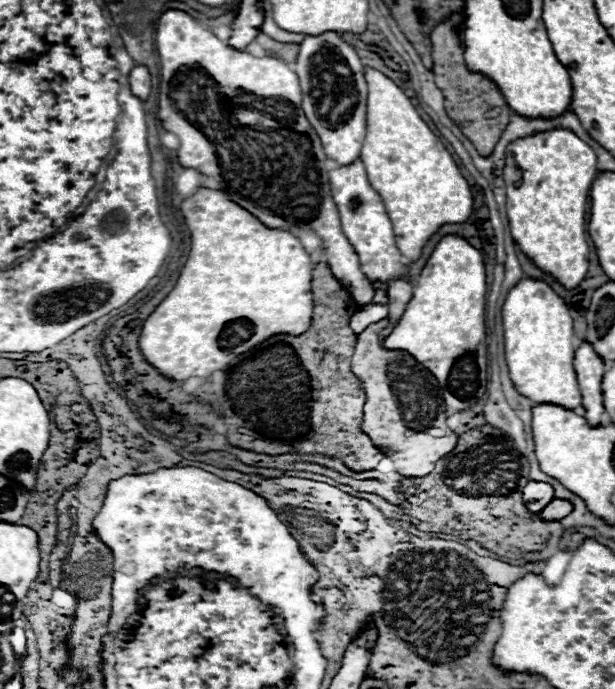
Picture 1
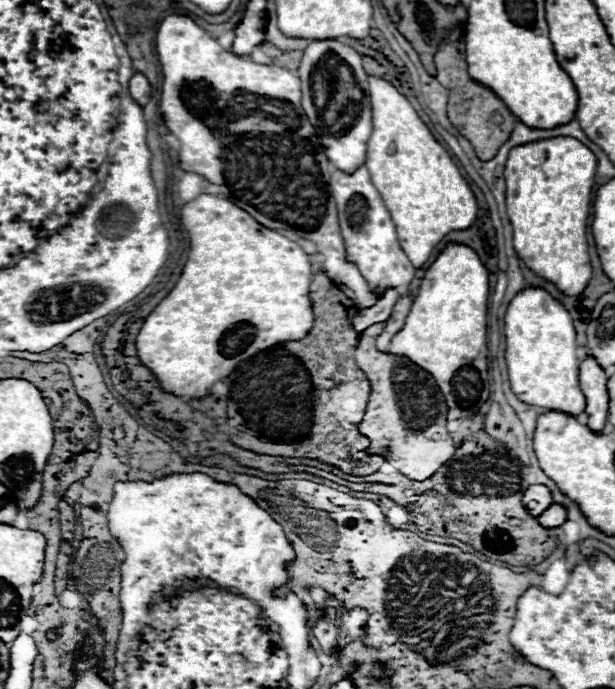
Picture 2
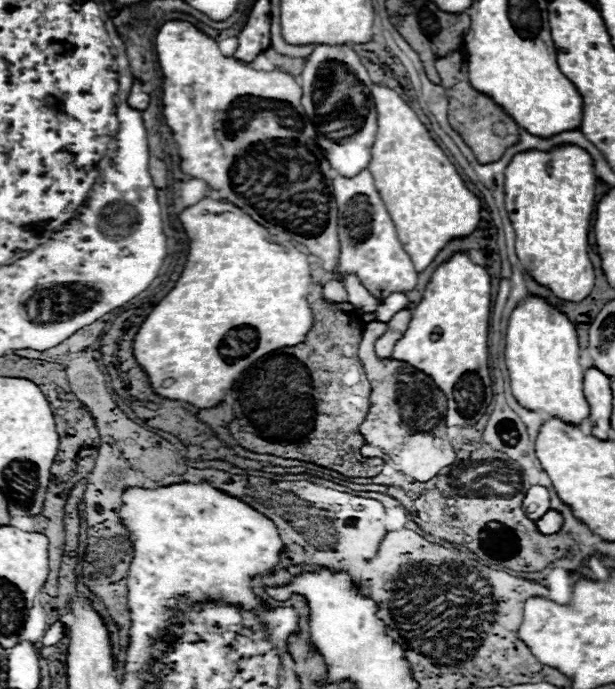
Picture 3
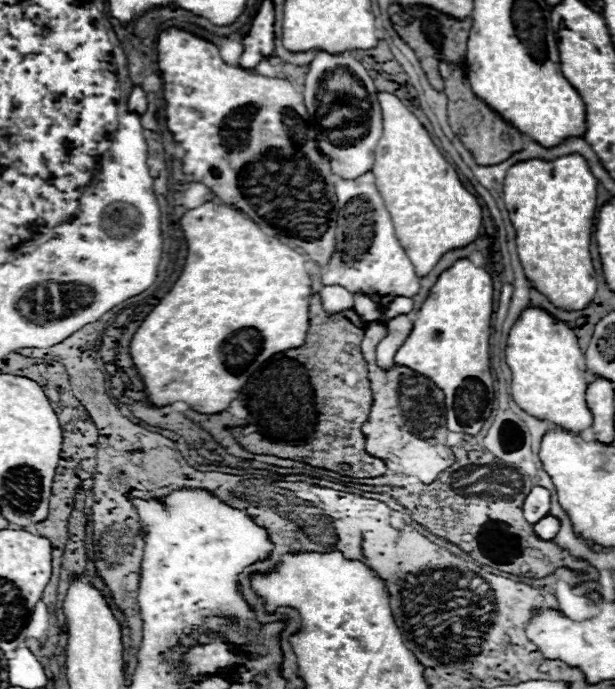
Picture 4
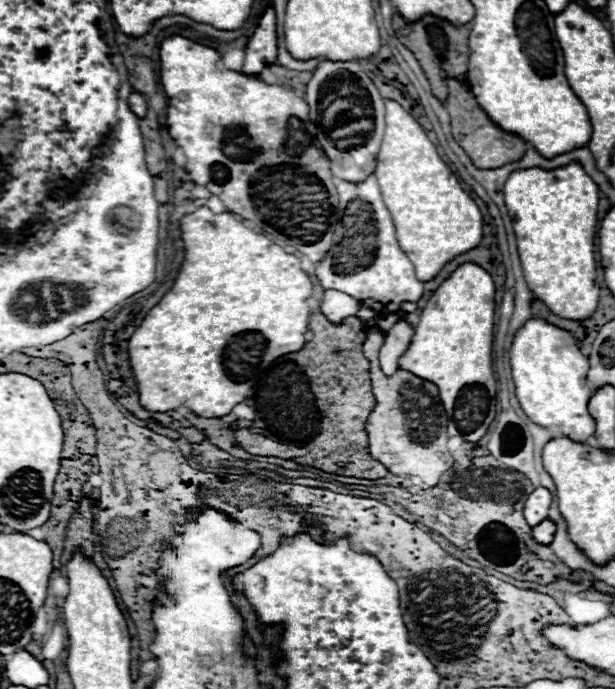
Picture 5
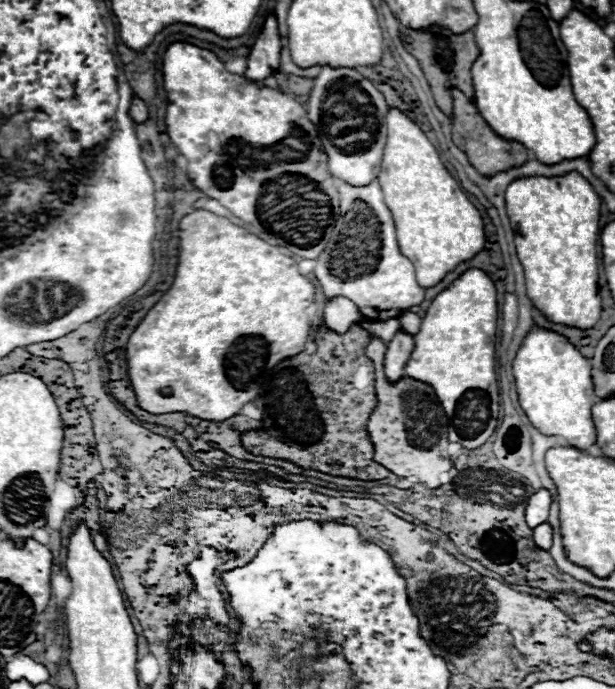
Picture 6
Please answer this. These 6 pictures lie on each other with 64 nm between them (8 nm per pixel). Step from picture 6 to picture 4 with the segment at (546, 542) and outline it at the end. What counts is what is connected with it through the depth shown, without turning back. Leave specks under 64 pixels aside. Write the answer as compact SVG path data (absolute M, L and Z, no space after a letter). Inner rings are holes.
M544 516L540 522L534 524L534 532L542 538L542 540L552 540L560 530L560 520L554 516Z

